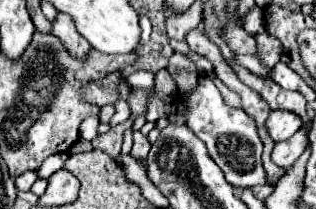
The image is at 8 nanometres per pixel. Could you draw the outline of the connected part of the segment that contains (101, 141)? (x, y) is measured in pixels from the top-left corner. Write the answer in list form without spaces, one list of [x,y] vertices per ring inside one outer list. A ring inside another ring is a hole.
[[[132,119],[116,125],[116,127],[112,127],[112,129],[110,129],[108,133],[104,133],[104,135],[98,135],[98,137],[92,141],[94,149],[100,149],[100,151],[104,151],[104,153],[108,153],[110,157],[116,159],[116,157],[120,155],[122,135],[124,135],[126,129],[130,129],[130,125],[132,125]]]

